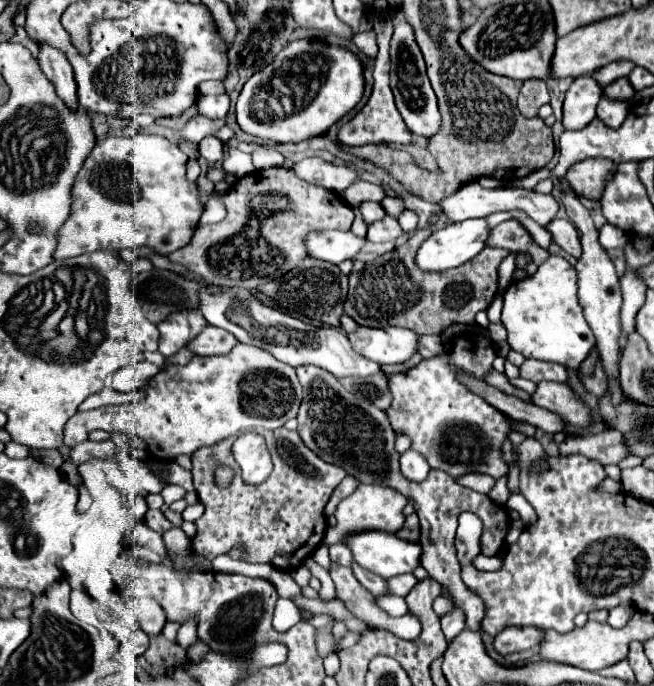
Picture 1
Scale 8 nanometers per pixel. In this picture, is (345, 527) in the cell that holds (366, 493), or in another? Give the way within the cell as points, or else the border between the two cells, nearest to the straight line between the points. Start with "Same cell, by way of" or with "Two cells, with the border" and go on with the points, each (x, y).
Same cell, by way of (363, 510)

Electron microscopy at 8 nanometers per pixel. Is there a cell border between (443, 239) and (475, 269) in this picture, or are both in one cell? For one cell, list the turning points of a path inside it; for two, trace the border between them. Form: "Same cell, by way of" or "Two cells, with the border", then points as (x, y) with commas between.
Two cells, with the border (415, 256), (416, 267), (419, 267), (421, 270), (425, 272), (444, 272), (458, 268), (461, 264), (466, 264), (486, 247)

